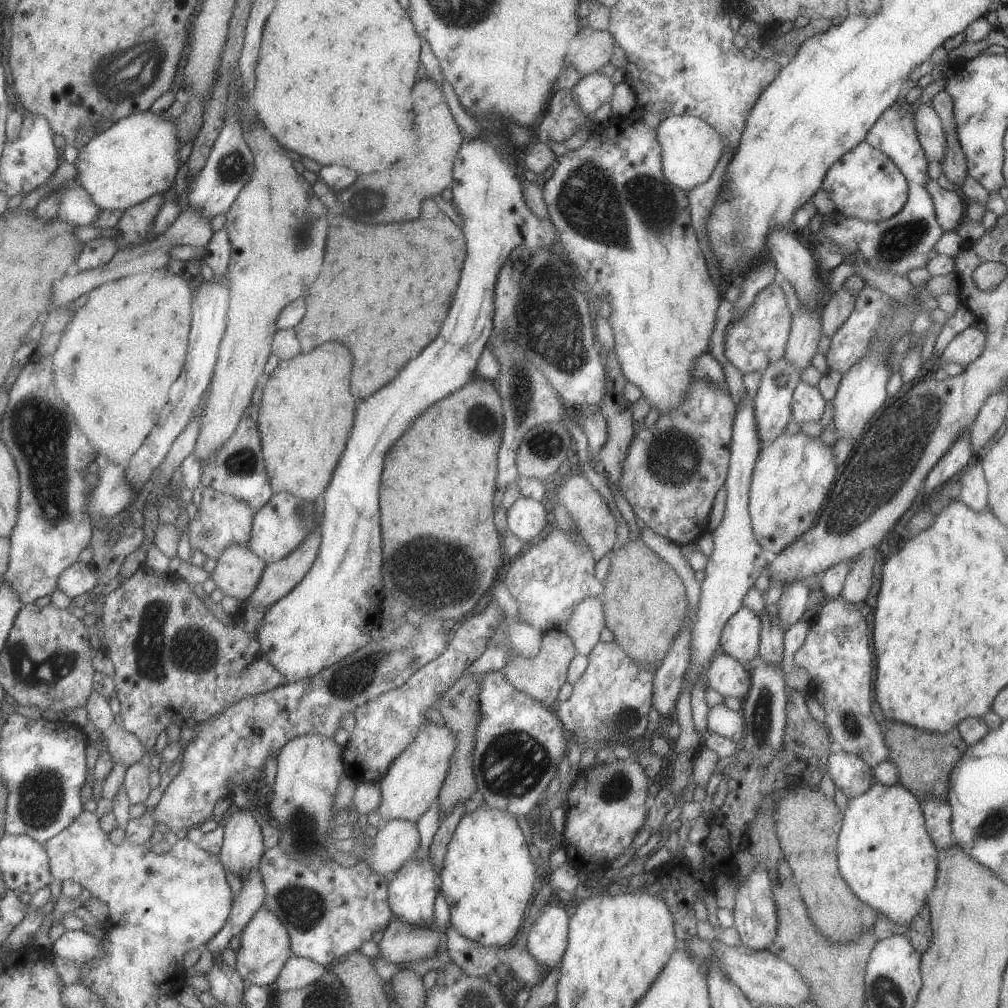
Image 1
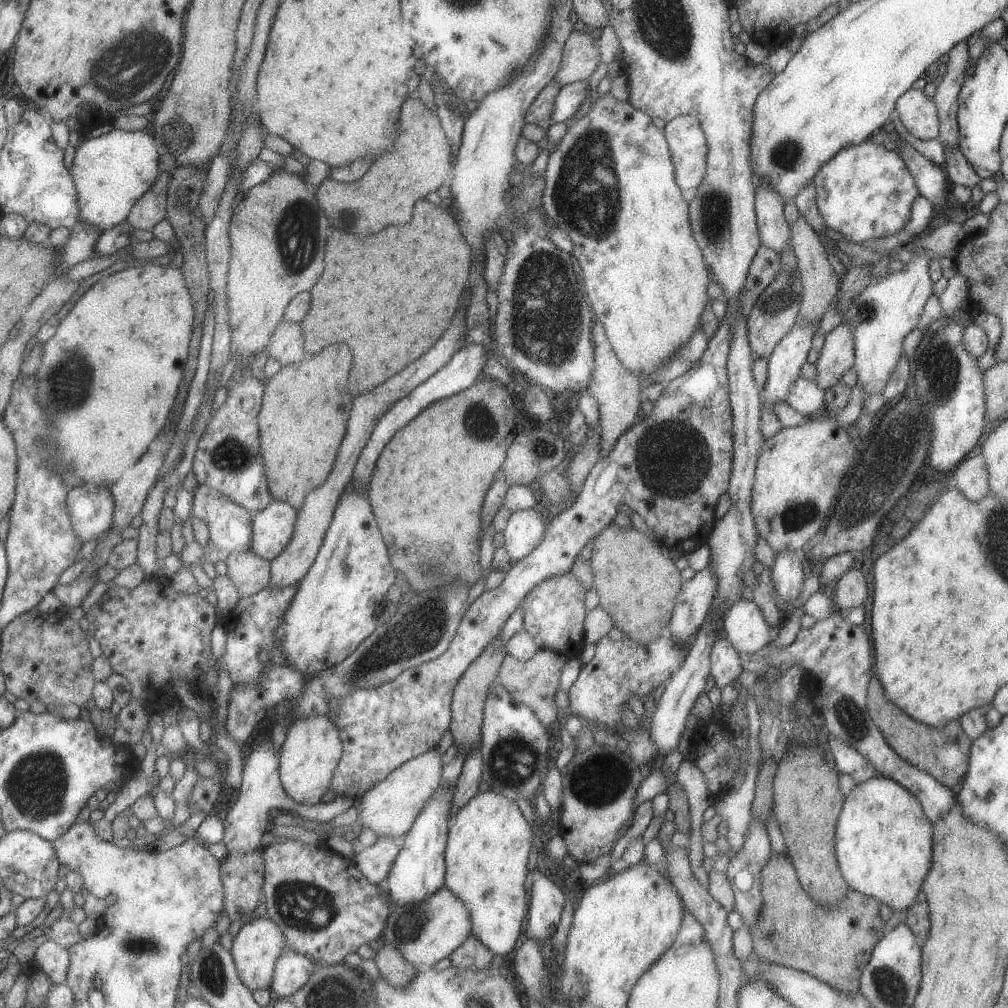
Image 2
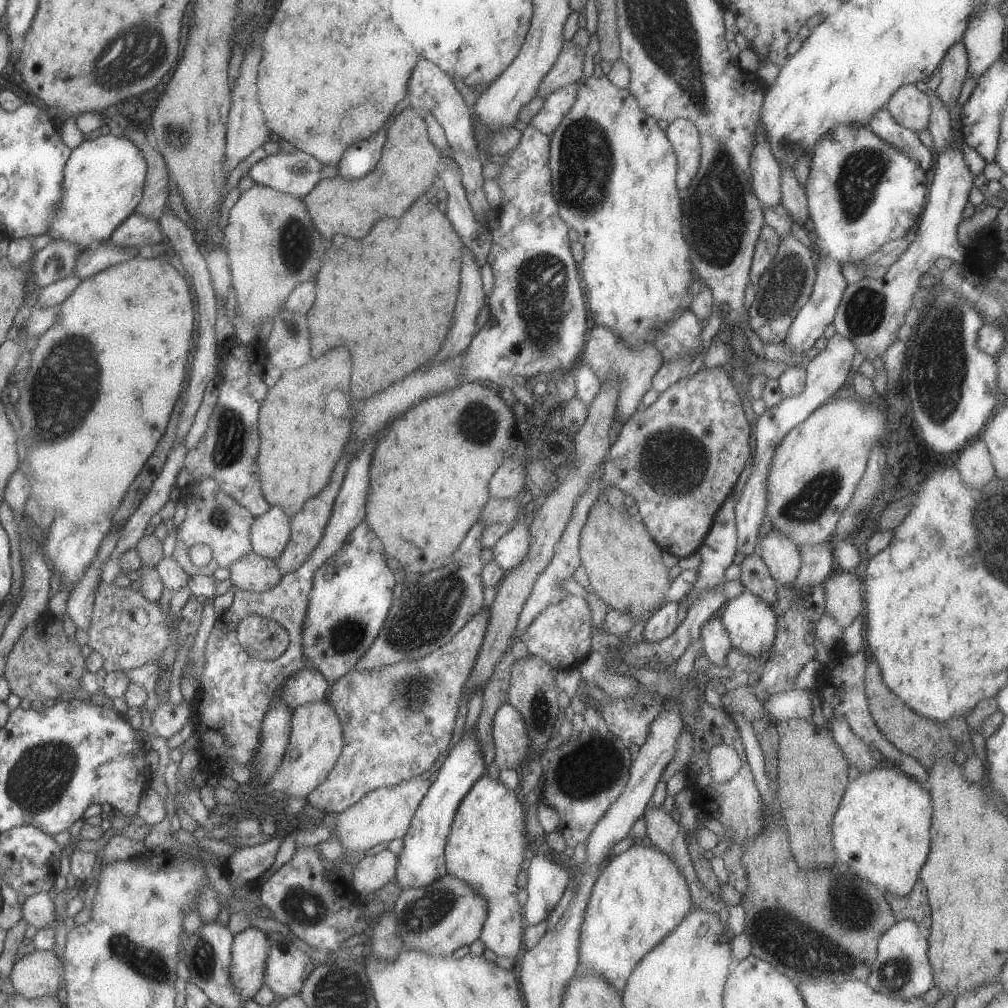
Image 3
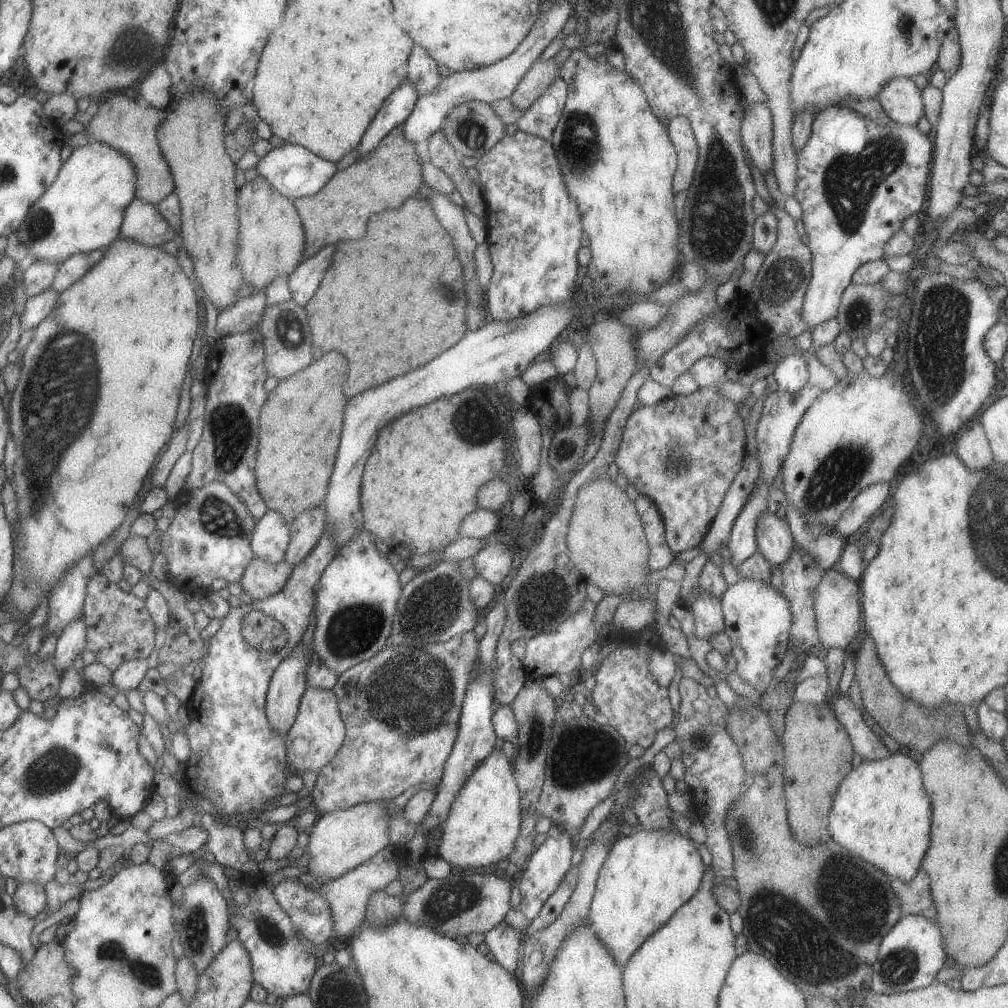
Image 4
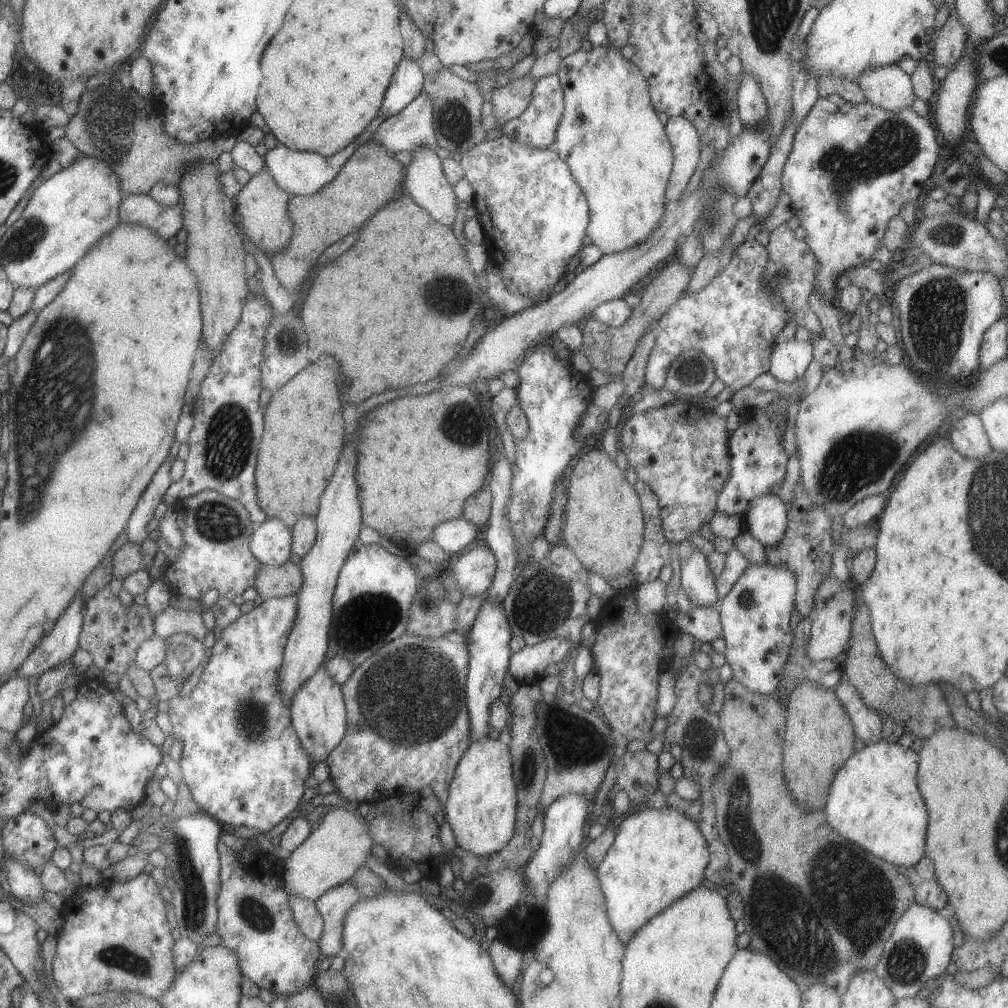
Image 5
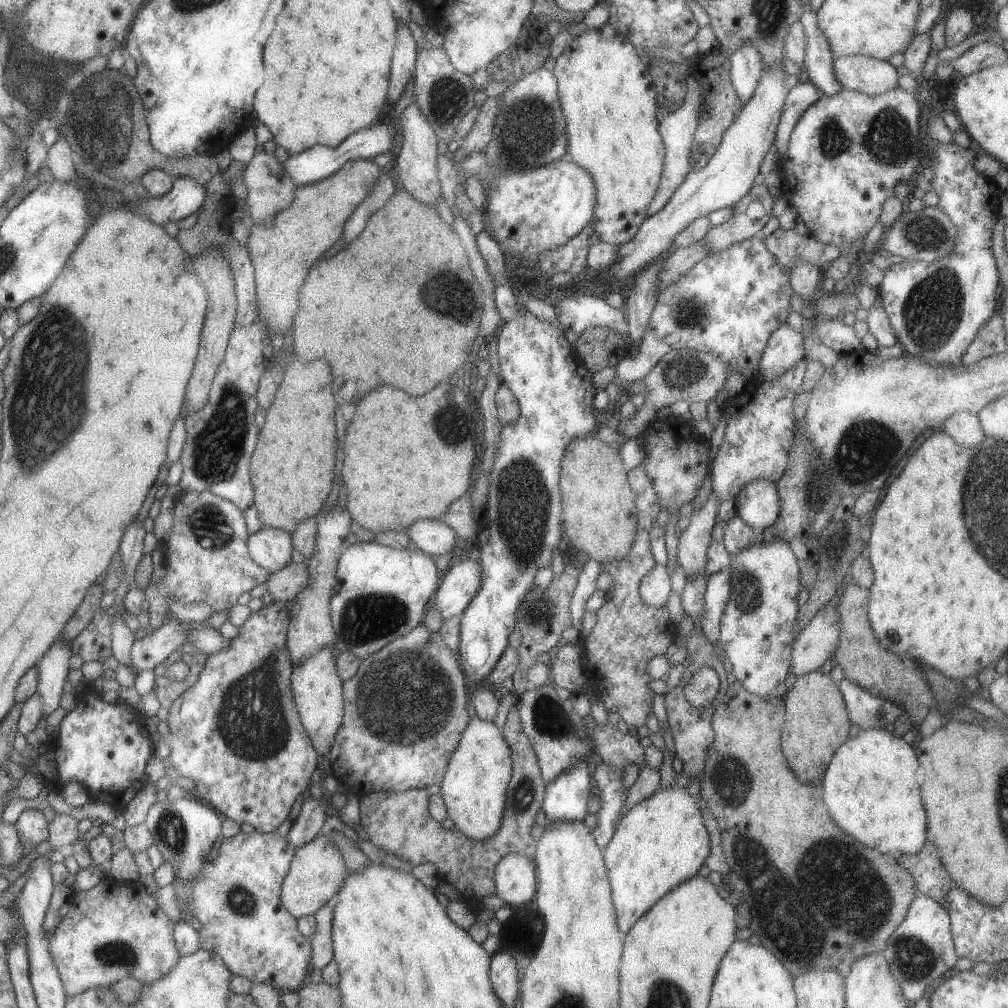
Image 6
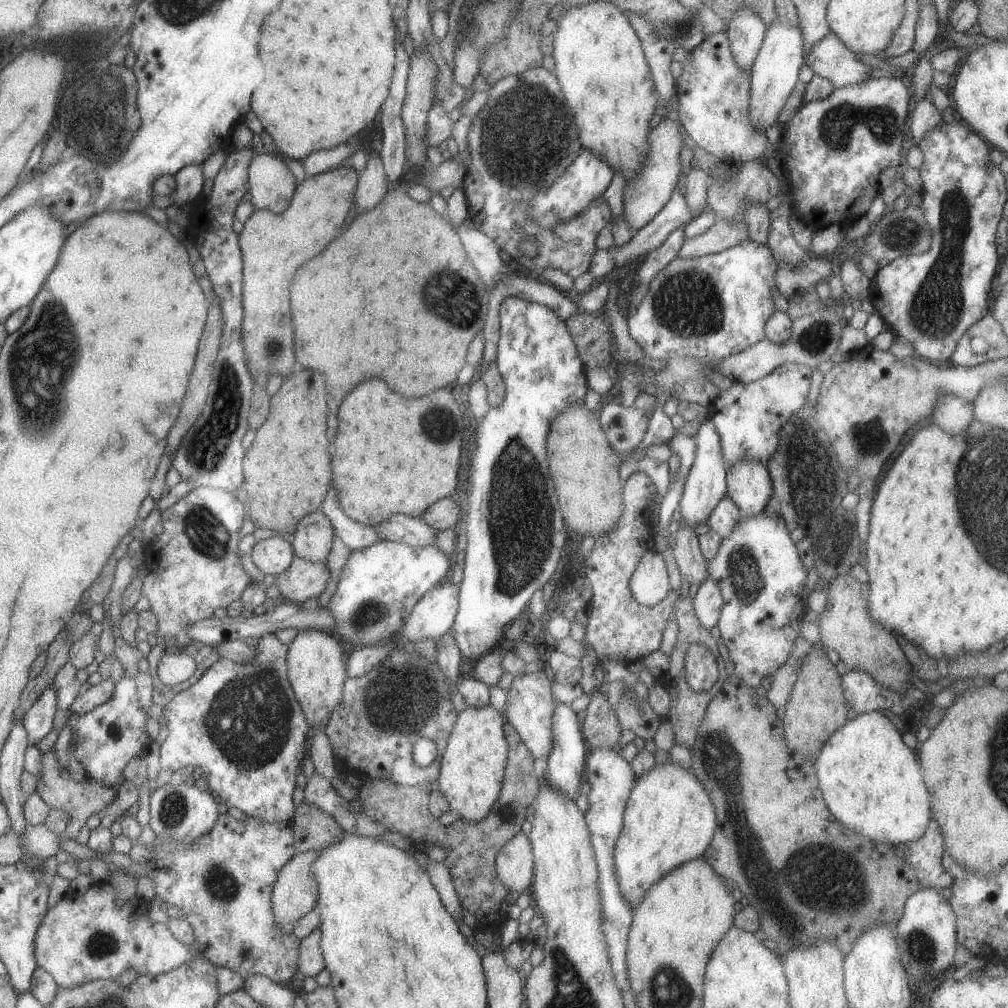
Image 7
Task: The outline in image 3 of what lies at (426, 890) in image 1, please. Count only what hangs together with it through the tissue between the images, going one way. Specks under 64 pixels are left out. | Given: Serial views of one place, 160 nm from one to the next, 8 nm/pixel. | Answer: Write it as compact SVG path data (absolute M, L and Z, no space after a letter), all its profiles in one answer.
M463 728L462 737L440 764L435 780L419 801L409 828L403 835L403 847L397 856L393 878L401 890L426 887L447 873L444 848L455 811L465 793L484 772L484 760L476 739L476 730L467 733Z

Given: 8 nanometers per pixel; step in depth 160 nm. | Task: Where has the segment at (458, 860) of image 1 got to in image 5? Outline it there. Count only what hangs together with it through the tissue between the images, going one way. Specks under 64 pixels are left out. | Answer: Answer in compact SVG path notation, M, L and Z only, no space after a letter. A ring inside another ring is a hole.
M487 737L468 744L467 750L455 767L453 778L448 788L445 801L444 820L449 825L455 846L478 857L484 857L499 852L513 836L516 821L516 786L512 775L512 762L509 747L499 739ZM498 936L490 941L488 953L497 976L511 988L525 962L525 956L517 948L505 944Z

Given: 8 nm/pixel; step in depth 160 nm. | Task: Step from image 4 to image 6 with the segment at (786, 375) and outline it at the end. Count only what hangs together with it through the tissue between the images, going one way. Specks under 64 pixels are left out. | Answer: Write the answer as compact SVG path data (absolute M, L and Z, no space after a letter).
M787 323L771 332L758 364L759 376L766 381L776 379L803 360L803 339L801 332Z

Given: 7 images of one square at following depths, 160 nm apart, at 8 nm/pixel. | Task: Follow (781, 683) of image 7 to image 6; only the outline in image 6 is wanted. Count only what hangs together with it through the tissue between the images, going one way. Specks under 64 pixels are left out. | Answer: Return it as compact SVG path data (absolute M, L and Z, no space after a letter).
M825 603L801 629L802 631L792 642L792 651L790 654L789 673L793 673L796 678L808 672L819 670L820 666L827 659L833 659L841 630L837 606L831 606L831 604Z

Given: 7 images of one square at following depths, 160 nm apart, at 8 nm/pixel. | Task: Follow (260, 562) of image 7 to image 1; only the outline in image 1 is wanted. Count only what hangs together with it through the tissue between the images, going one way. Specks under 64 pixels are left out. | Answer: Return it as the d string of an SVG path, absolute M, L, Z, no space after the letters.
M290 492L273 493L261 508L254 511L247 545L265 564L269 564L293 552L319 526L314 502L298 500Z

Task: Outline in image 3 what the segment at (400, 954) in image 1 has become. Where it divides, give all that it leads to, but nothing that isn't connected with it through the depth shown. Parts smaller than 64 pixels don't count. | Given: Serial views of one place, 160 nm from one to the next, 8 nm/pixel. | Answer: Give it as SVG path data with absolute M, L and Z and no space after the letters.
M449 873L418 889L405 888L392 906L397 934L407 949L433 956L451 955L460 946L469 946L479 938L485 920L485 901L467 883Z

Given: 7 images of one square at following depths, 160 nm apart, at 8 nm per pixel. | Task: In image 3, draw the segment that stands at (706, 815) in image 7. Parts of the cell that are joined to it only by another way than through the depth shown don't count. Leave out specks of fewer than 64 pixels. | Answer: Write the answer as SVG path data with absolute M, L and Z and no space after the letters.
M631 845L618 856L610 856L590 888L580 931L576 976L599 976L619 994L637 963L663 940L692 909L683 876L659 849Z

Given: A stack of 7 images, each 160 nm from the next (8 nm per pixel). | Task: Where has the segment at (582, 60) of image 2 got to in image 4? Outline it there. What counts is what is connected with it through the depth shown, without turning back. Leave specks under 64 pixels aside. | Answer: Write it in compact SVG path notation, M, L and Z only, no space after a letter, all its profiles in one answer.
M554 58L544 61L535 59L511 93L508 99L521 112L526 111L552 81L560 77L560 64Z

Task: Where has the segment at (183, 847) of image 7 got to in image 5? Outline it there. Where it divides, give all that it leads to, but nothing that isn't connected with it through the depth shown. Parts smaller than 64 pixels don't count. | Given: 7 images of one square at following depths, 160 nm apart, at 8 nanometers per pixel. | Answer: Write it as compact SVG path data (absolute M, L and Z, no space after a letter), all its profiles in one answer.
M219 841L216 844L219 861L219 892L216 907L218 919L215 933L221 938L221 945L232 950L238 958L243 977L247 977L258 988L269 990L275 997L287 997L305 990L315 979L315 962L320 957L318 941L305 938L295 926L289 905L287 892L282 884L281 870L283 860L271 852L272 846L266 844L253 853L243 854L231 850Z

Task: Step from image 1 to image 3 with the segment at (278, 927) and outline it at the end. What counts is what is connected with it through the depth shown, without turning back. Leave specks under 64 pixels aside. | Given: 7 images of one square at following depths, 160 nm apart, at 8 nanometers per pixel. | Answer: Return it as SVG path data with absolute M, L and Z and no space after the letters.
M249 926L232 936L230 977L236 991L247 1000L264 985L268 948L268 936L255 927Z

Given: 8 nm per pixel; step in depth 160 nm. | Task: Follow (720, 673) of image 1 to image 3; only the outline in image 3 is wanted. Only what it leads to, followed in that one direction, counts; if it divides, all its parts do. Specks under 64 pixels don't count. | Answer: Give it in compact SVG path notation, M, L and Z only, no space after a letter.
M709 619L700 629L701 647L711 666L725 666L731 643L724 624L718 619Z

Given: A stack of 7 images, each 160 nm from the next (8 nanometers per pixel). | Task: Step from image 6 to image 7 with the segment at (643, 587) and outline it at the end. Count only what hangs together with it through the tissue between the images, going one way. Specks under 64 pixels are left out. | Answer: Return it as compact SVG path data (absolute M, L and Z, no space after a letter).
M650 548L639 558L628 586L638 604L652 606L663 601L671 589L666 565L659 552Z

